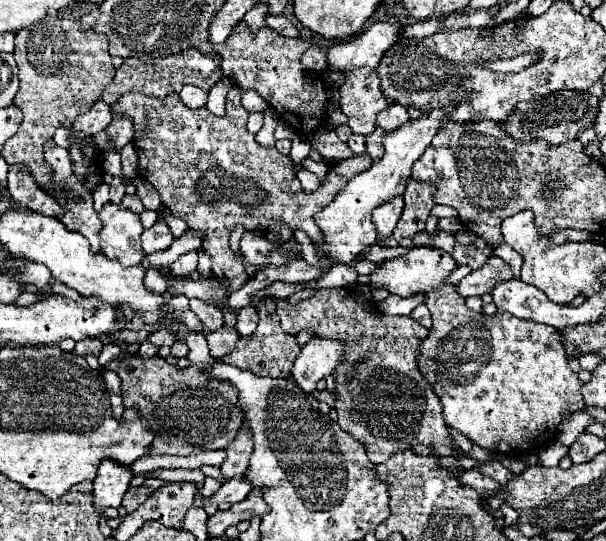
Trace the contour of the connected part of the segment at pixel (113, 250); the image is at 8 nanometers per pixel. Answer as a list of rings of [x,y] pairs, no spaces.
[[[108,202],[100,210],[100,220],[102,254],[118,260],[122,266],[140,264],[144,258],[144,250],[140,246],[140,234],[144,228],[140,224],[138,214]]]

